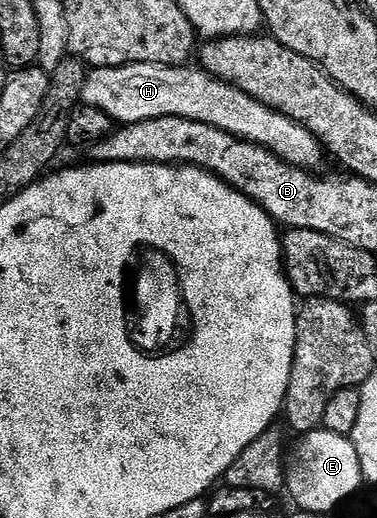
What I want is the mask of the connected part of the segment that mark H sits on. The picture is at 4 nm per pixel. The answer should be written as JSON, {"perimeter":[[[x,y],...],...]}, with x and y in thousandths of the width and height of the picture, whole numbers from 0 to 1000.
{"perimeter":[[[342,122],[326,129],[255,129],[228,147],[215,197],[244,203],[255,210],[276,210],[276,218],[286,218],[292,230],[324,241],[361,234],[403,234],[403,226],[499,226],[499,234],[531,234],[541,241],[562,241],[573,249],[594,249],[631,268],[724,292],[732,303],[743,303],[772,322],[844,326],[851,324],[844,320],[854,315],[854,299],[859,301],[854,278],[825,253],[806,249],[806,241],[775,234],[764,226],[753,226],[753,218],[679,195],[679,187],[658,187],[658,180],[639,178],[618,160],[605,160],[594,153],[573,153],[546,135],[515,125],[448,129],[422,122]]]}

